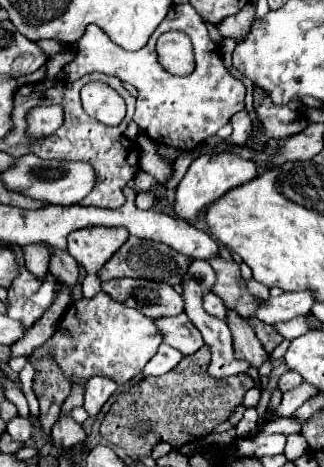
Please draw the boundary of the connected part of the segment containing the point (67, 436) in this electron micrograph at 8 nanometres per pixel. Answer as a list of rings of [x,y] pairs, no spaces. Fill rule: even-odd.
[[[60,415],[58,423],[52,427],[52,447],[68,449],[86,439],[82,425],[78,425],[70,415]]]

